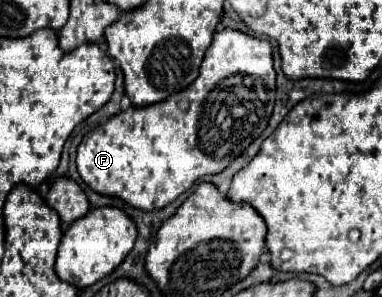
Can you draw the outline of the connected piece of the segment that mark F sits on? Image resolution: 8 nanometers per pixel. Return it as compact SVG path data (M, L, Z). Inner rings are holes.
M223 29L215 33L209 45L201 73L191 87L175 93L167 101L149 107L129 107L117 113L99 129L87 133L77 149L77 171L85 185L109 197L119 197L127 205L141 211L157 211L175 201L195 181L205 175L221 173L235 157L239 157L253 139L257 139L271 117L275 103L275 69L271 59L271 45L257 37Z

